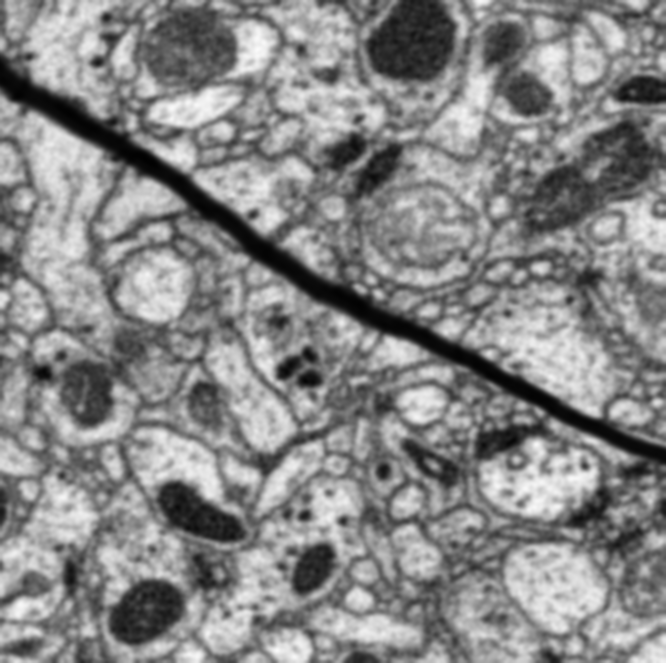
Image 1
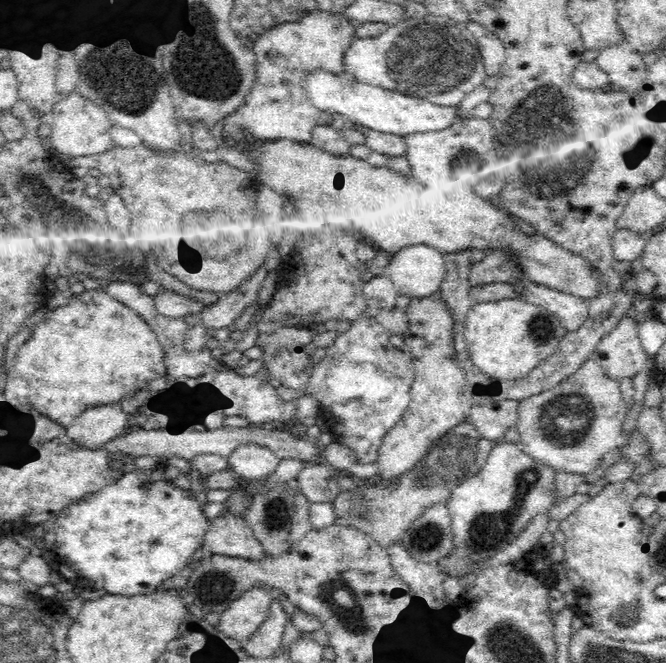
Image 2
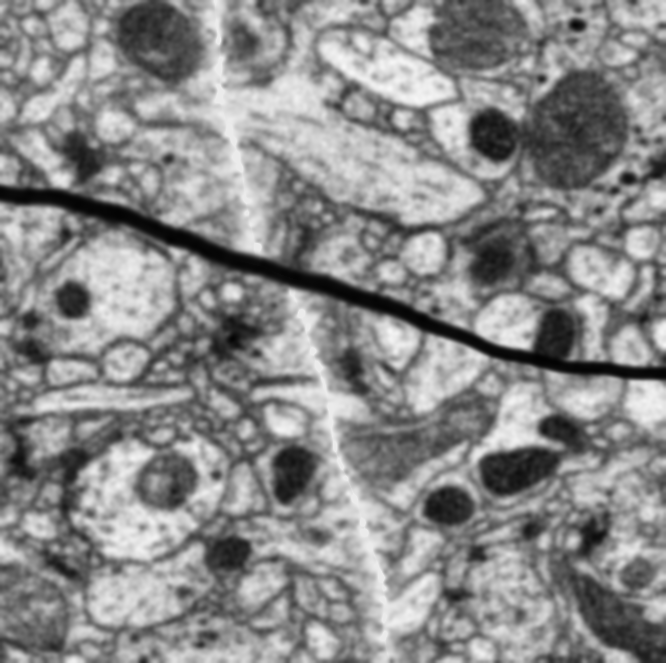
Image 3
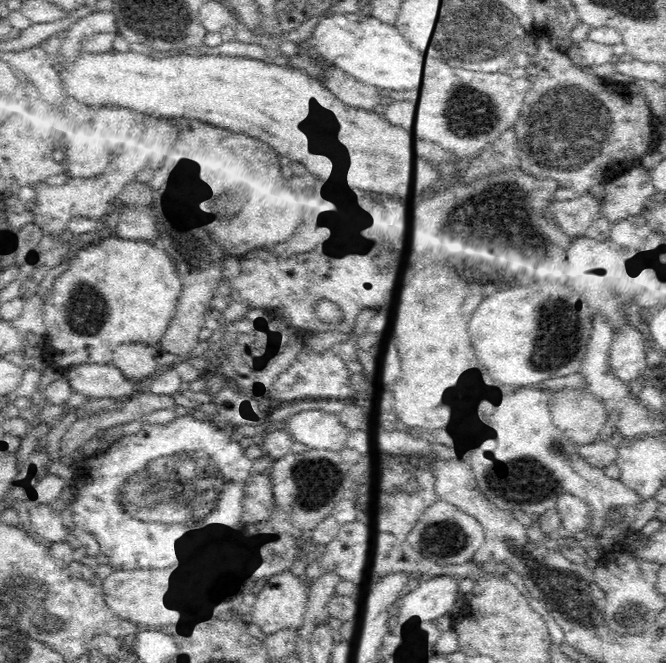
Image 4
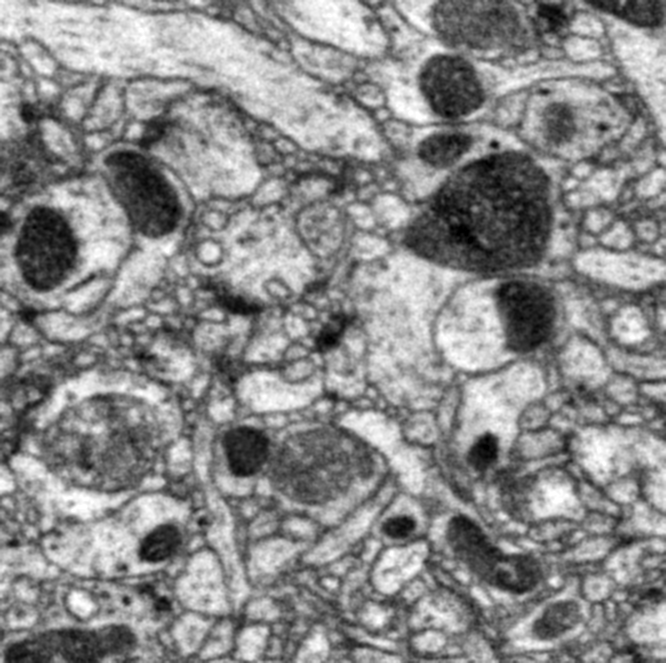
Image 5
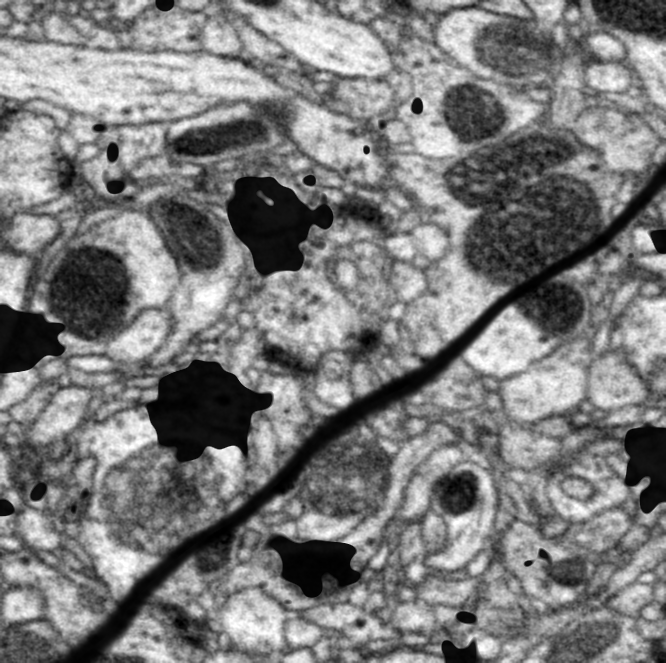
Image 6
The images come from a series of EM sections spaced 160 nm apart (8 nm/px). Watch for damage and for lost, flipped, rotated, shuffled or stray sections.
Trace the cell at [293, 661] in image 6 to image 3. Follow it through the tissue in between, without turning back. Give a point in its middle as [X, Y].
[321, 640]

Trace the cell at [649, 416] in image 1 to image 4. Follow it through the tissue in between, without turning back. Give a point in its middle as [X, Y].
[106, 381]

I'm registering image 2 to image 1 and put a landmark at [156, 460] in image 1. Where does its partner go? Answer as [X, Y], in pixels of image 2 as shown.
[502, 496]

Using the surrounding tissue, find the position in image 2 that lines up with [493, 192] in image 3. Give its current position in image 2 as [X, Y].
[477, 207]

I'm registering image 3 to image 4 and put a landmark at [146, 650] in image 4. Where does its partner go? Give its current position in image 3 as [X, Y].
[131, 649]

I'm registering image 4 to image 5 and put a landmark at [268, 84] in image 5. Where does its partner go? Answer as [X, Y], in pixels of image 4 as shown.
[294, 114]

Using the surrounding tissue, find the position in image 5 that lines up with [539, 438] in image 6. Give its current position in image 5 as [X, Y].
[503, 436]

